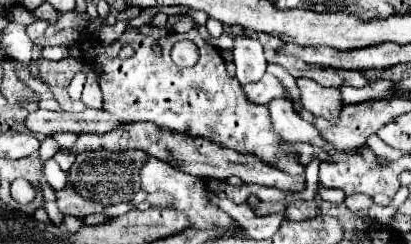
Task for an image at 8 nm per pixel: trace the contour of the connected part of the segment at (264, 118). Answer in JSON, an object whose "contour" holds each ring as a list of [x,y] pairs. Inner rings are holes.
{"contour":[[[128,28],[120,40],[114,44],[102,44],[98,40],[84,42],[84,60],[90,60],[90,48],[94,48],[92,68],[98,74],[98,84],[104,94],[104,110],[118,116],[124,122],[154,122],[156,126],[164,126],[170,130],[186,132],[190,136],[208,138],[220,146],[234,148],[242,154],[254,154],[266,162],[276,160],[274,166],[288,174],[304,174],[304,166],[298,164],[296,156],[276,158],[276,148],[282,138],[272,132],[268,106],[250,104],[242,92],[240,82],[226,72],[226,62],[218,54],[216,48],[200,42],[200,58],[192,68],[178,68],[170,60],[172,42],[182,38],[200,38],[196,30],[188,34],[168,34],[158,40],[164,54],[156,56],[152,46],[154,38],[142,36],[136,28]],[[132,44],[136,54],[130,60],[120,59],[119,52],[125,46]],[[160,114],[160,120],[158,120]]]}

